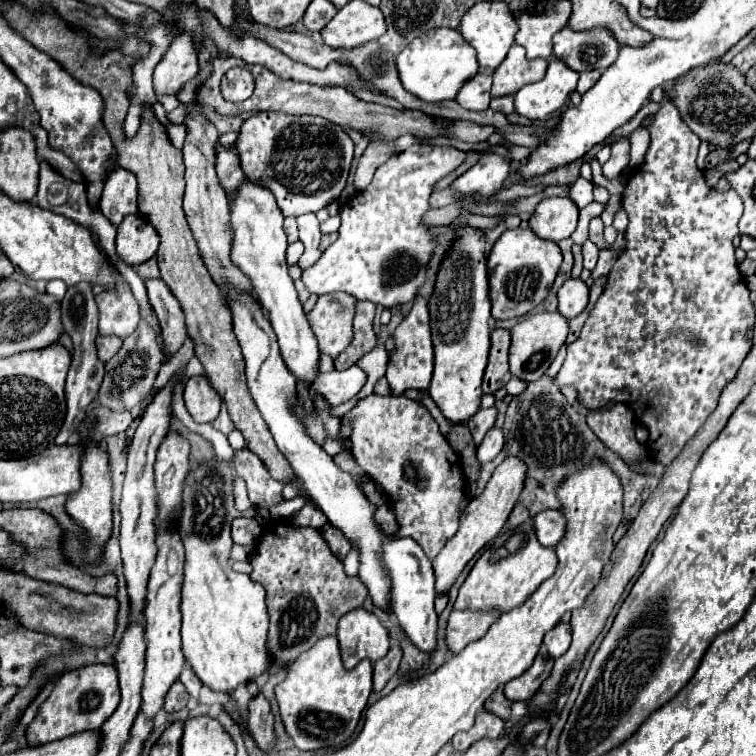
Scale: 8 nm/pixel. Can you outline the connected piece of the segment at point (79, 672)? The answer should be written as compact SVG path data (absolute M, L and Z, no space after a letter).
M85 665L75 671L67 671L55 683L51 695L39 705L35 719L27 727L27 743L39 745L47 741L57 741L79 731L99 729L119 705L119 681L113 665Z

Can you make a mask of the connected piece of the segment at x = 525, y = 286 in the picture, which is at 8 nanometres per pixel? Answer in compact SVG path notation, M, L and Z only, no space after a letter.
M507 229L497 243L493 245L487 269L489 269L489 283L491 283L491 315L495 319L513 319L529 313L537 307L549 293L551 283L557 277L561 267L563 255L557 243L539 239L531 229Z

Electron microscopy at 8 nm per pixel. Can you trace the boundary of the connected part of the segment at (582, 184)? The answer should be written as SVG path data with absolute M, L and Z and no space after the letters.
M579 177L573 185L571 185L571 191L569 191L569 197L577 203L577 207L585 207L593 201L593 183Z

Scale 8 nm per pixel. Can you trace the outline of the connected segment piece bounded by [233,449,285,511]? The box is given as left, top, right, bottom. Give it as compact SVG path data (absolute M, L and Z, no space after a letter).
M241 449L233 459L235 473L245 479L249 499L259 509L271 509L283 501L283 481L271 477L267 465L249 449Z

